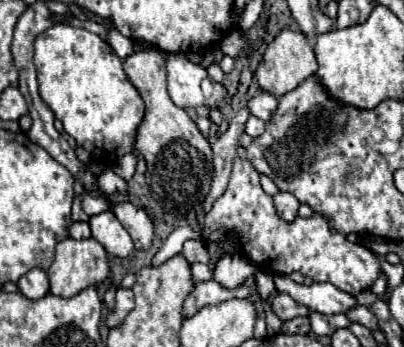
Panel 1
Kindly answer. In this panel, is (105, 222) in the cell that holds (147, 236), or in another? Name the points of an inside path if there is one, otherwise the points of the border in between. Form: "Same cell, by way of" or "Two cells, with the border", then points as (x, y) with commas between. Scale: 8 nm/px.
Two cells, with the border (108, 209), (121, 222), (123, 228), (129, 232), (134, 249)

